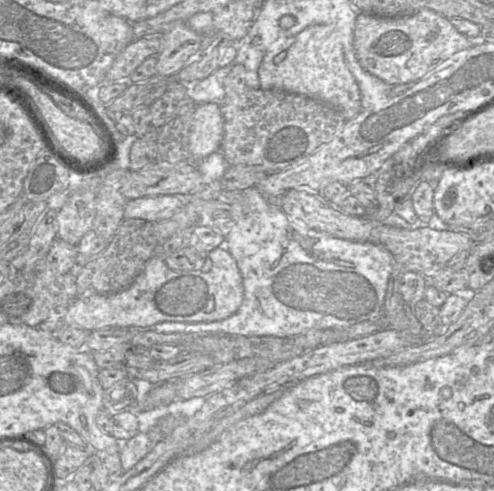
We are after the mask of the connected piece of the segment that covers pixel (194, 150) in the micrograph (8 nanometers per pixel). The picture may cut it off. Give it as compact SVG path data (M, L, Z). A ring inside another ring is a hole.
M214 103L197 104L192 112L188 150L195 163L220 150L224 118Z

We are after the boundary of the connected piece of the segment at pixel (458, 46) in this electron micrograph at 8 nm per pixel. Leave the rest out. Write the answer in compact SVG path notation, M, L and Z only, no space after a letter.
M422 9L406 17L378 17L359 12L356 19L354 49L360 65L370 74L390 85L419 81L454 54L470 47L470 40L453 26L449 18L429 9Z

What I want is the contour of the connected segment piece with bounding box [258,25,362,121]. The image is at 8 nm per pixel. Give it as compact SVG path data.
M313 25L294 36L278 40L264 56L258 76L261 89L288 92L322 101L336 108L347 121L362 111L359 86L348 68L340 34L334 26Z

